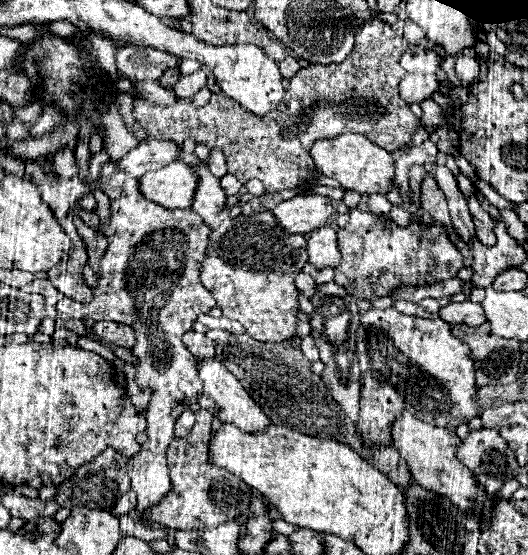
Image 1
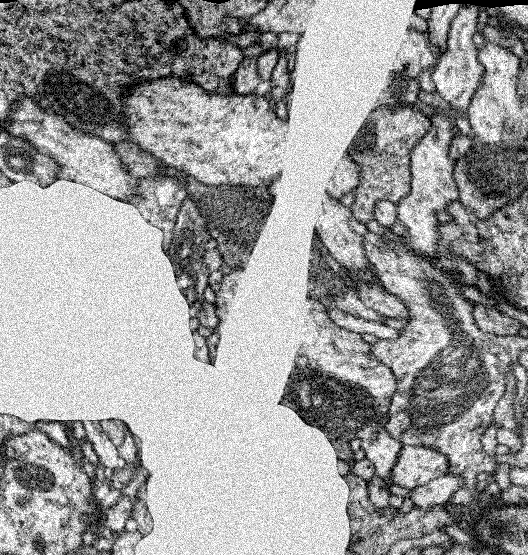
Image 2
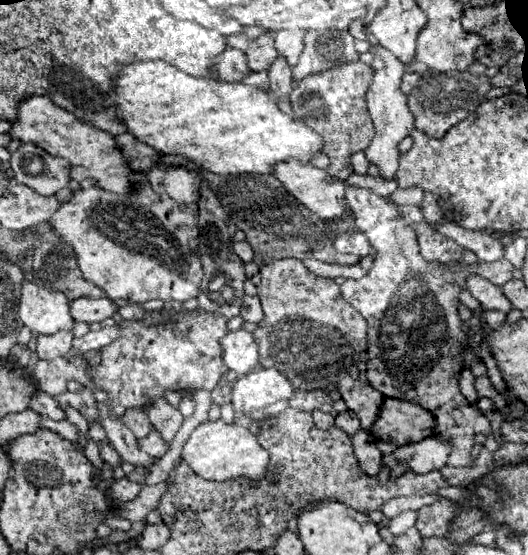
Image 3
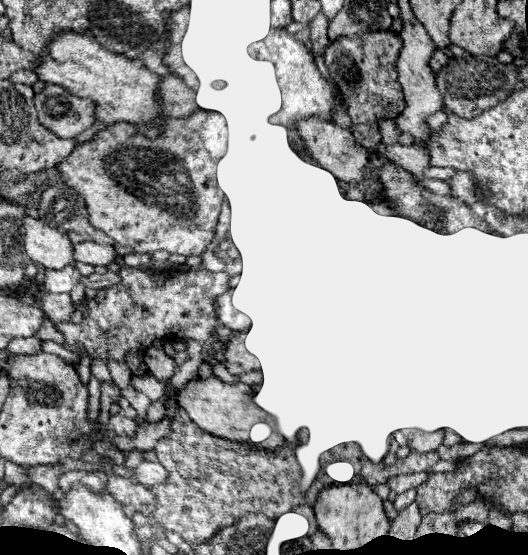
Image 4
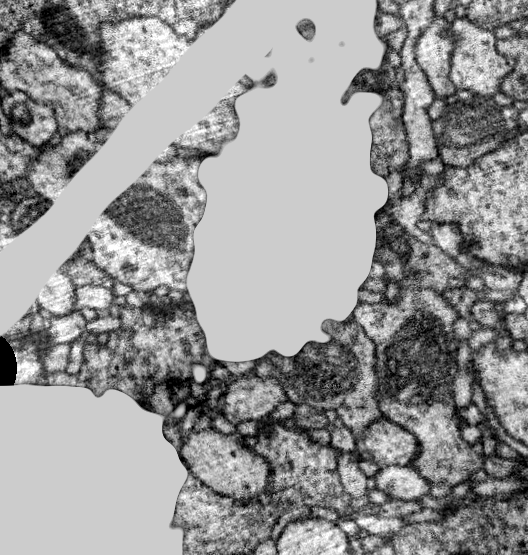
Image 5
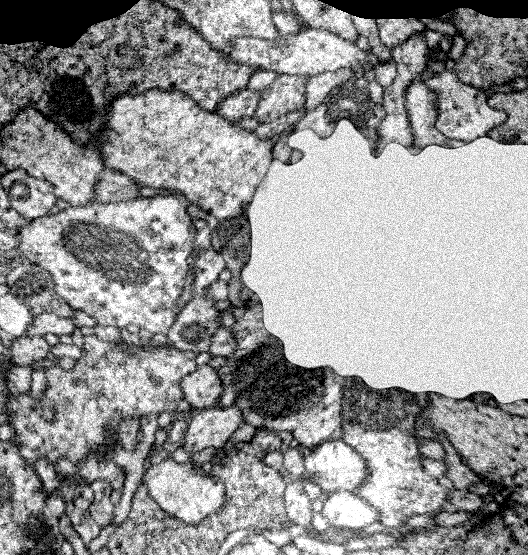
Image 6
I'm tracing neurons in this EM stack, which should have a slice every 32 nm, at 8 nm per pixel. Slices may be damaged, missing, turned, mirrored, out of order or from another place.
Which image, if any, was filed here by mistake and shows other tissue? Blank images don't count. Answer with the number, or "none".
none

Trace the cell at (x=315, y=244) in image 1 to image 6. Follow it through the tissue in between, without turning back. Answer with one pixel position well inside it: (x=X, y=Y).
(x=202, y=390)

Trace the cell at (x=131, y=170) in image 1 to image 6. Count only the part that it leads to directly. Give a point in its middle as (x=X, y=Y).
(x=343, y=510)

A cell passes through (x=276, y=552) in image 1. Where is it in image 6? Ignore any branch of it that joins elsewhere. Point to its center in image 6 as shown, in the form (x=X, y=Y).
(x=283, y=95)

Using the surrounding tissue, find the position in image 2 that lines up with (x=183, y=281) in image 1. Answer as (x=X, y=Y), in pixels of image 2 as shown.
(x=416, y=374)

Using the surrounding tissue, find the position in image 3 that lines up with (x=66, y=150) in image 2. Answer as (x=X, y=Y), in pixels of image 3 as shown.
(x=80, y=150)

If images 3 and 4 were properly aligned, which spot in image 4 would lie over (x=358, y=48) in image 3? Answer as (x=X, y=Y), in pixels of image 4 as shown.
(x=393, y=14)

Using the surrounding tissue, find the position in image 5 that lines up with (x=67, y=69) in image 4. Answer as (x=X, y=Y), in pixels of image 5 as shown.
(x=29, y=76)

